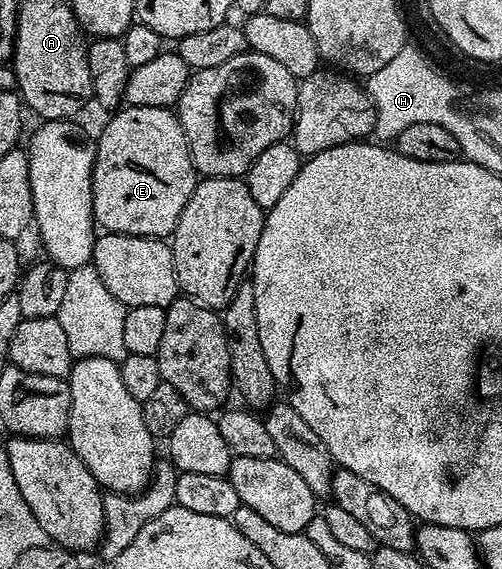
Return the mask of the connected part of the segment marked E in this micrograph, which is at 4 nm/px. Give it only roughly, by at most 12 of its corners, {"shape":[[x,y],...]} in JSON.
{"shape":[[123,106],[95,144],[95,223],[170,237],[197,183],[171,108]]}

